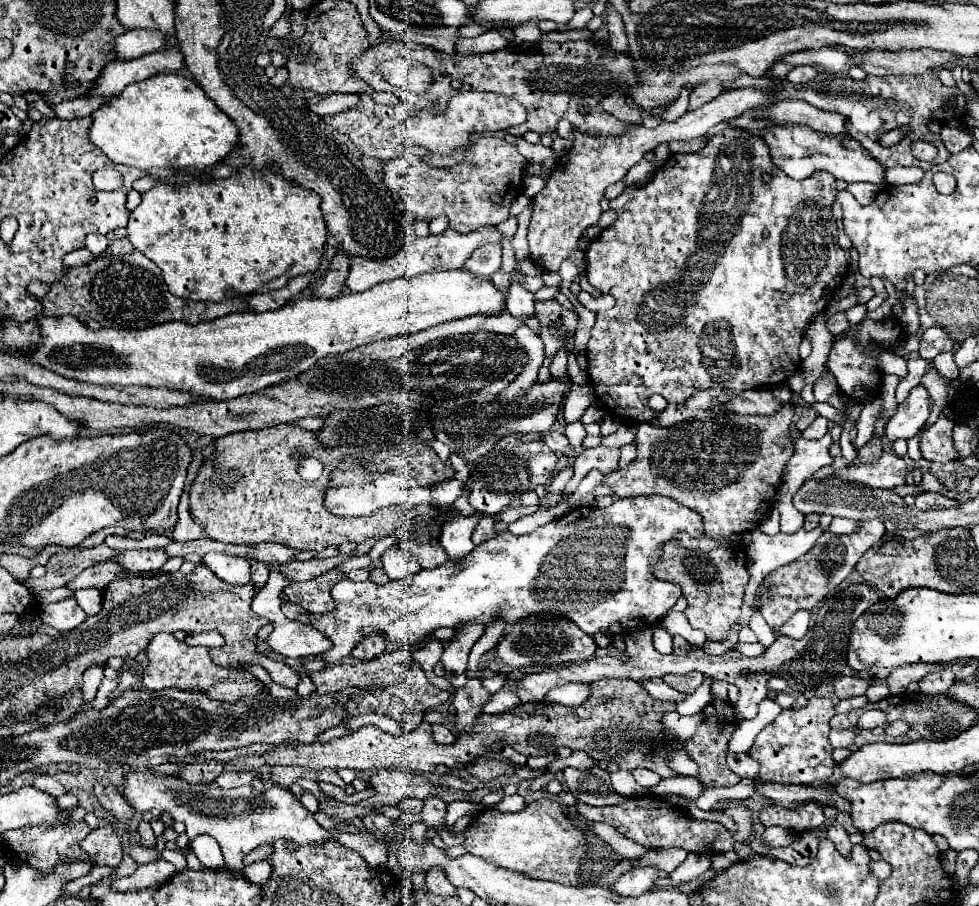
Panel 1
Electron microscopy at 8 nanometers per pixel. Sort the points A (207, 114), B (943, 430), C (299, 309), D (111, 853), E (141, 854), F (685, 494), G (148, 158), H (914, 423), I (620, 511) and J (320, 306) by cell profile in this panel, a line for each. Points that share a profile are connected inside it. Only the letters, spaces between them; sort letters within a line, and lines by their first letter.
A G
B
C J
D
E
F
H
I

